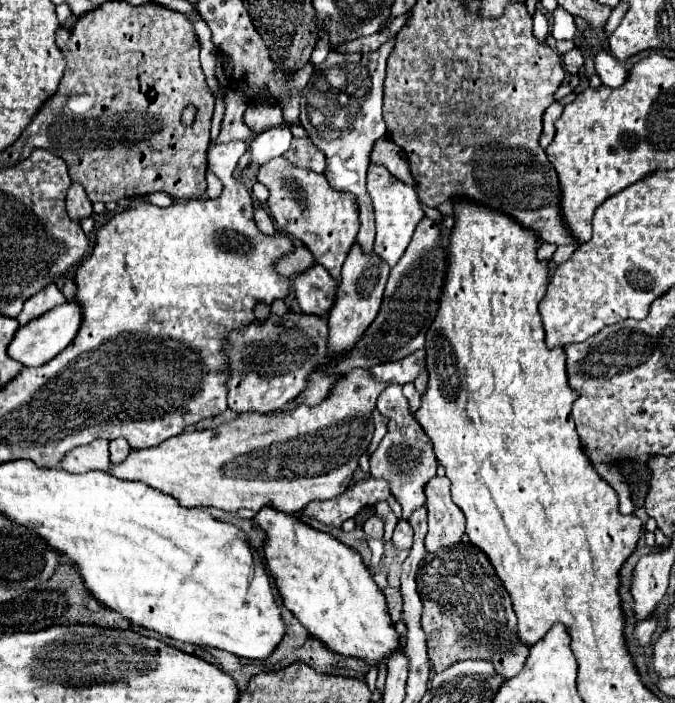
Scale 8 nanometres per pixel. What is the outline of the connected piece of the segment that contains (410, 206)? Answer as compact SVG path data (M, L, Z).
M369 164L367 170L367 192L371 196L373 204L373 214L375 214L375 224L377 224L377 236L375 236L375 252L389 264L395 266L403 252L407 250L413 230L417 222L423 218L423 210L419 206L417 192L397 180L383 164Z

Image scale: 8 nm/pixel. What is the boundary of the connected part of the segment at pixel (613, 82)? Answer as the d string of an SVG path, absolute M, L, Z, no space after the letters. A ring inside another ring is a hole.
M601 50L601 52L595 54L595 70L597 70L601 82L605 86L611 86L611 88L619 88L625 82L627 72L629 72L625 64L621 64L619 60L615 60L605 50Z

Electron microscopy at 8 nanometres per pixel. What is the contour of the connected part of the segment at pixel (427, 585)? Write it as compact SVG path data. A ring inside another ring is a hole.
M455 544L437 550L435 554L425 554L419 564L417 572L417 590L423 600L423 614L421 614L421 628L427 636L427 654L435 674L447 670L449 666L461 660L487 660L493 662L497 674L509 680L517 672L521 672L529 646L517 638L517 616L513 612L513 604L509 592L505 590L503 582L497 578L493 564L489 562L487 554L473 544Z

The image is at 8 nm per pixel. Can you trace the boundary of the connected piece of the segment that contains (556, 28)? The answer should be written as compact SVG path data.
M561 6L555 8L553 16L555 16L555 20L553 20L553 30L551 30L553 38L555 38L555 40L569 40L569 38L573 38L575 30L577 30L573 16L571 16L567 10L561 10Z

